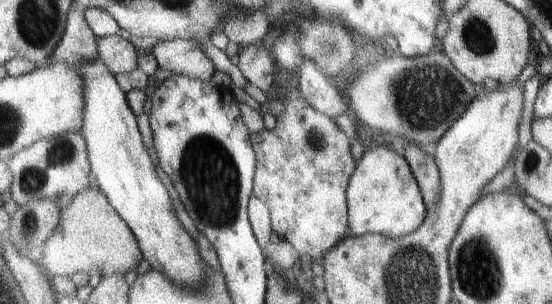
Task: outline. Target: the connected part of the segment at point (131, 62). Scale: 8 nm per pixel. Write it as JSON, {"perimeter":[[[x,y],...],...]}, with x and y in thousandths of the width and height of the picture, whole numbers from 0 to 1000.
{"perimeter":[[[228,112],[178,125],[178,155],[181,197],[208,250],[232,247],[252,220],[255,168],[239,148]]]}

